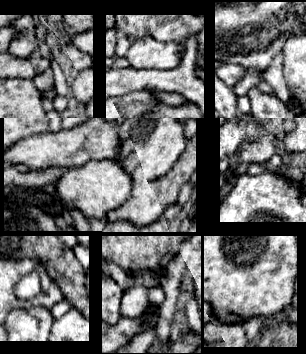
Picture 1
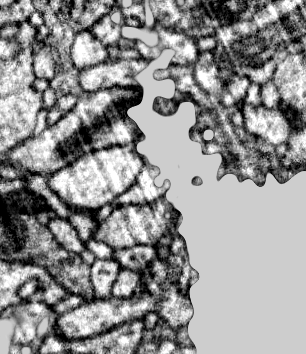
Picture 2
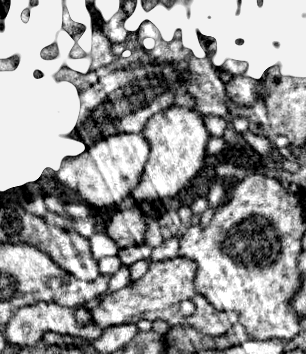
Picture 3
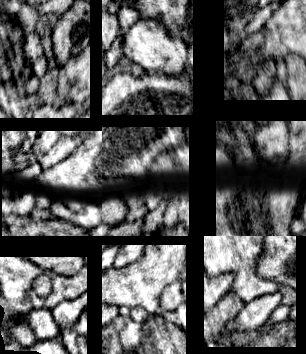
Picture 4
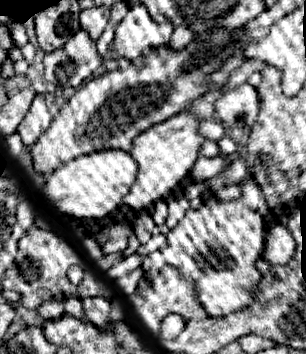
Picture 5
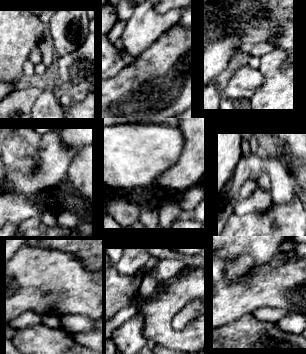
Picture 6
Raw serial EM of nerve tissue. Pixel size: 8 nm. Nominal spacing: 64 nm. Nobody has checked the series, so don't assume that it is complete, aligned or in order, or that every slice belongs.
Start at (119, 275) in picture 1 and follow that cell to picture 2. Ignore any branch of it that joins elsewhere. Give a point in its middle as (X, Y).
(102, 251)

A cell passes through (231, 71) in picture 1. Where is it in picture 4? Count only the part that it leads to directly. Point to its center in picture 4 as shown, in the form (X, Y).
(273, 146)

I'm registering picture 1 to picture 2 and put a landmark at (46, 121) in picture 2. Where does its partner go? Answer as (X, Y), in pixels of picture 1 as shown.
(59, 123)

